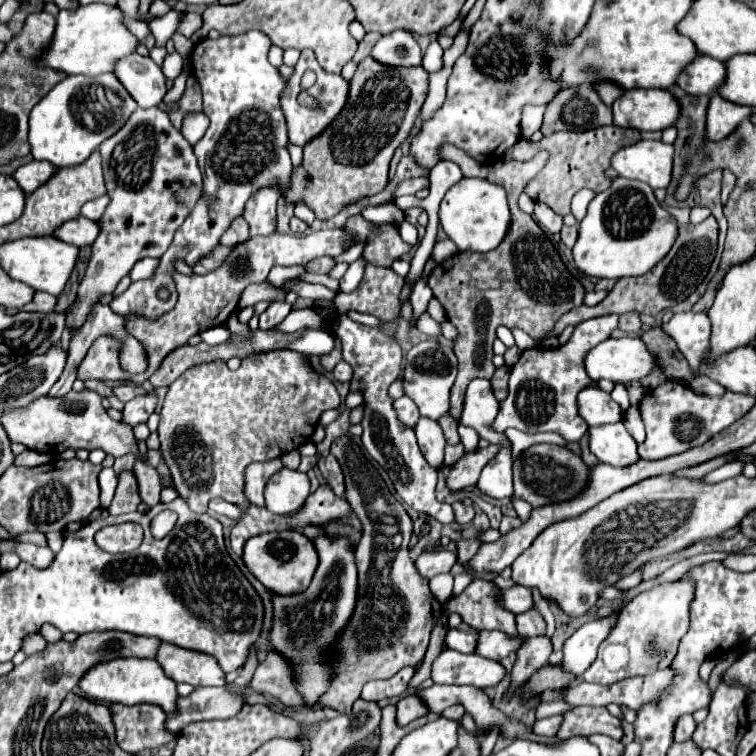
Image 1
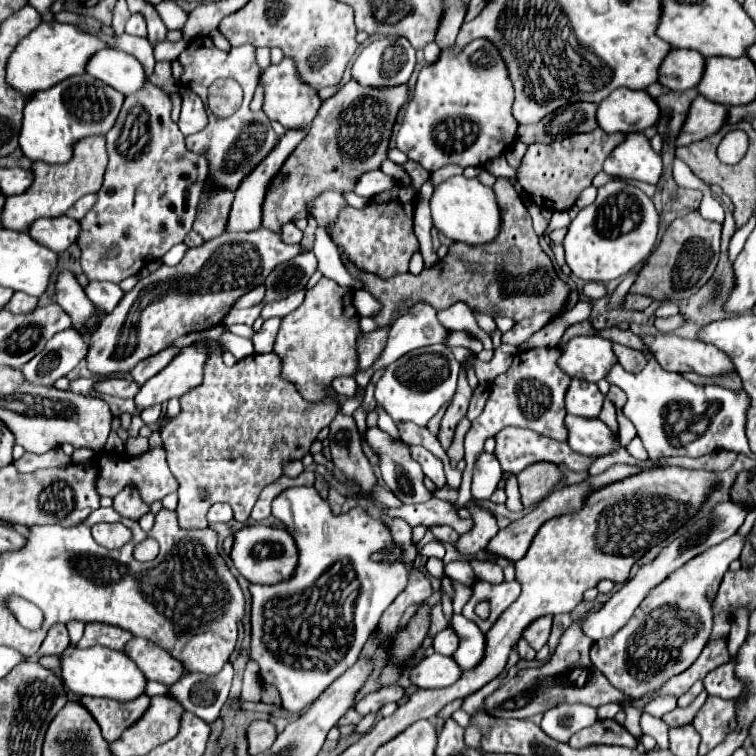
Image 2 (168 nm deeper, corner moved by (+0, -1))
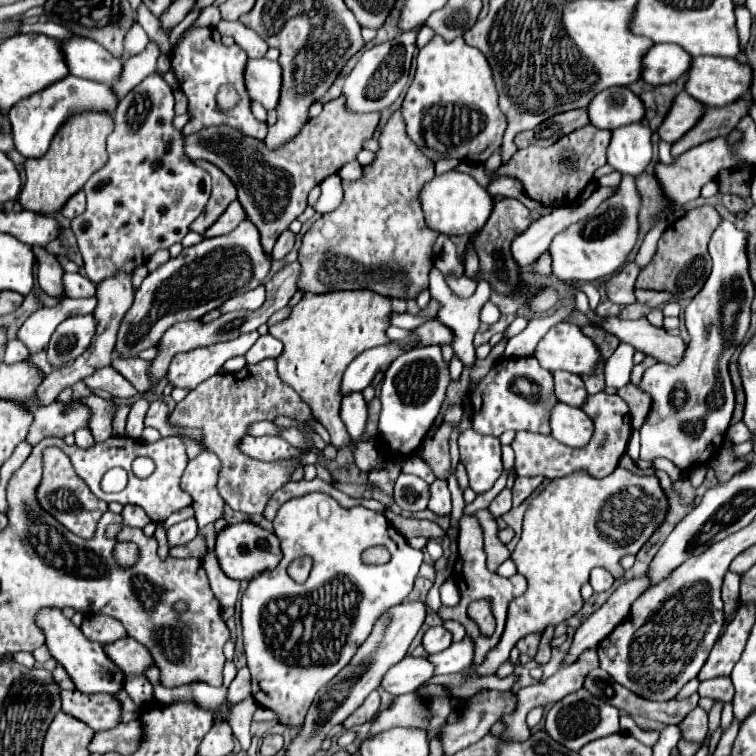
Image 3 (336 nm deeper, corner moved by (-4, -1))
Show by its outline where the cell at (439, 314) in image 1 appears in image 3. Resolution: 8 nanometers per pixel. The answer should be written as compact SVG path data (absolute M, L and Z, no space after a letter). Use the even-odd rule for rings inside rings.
M465 275L459 277L457 281L455 279L447 279L447 285L459 295L459 297L471 297L475 293L475 287L477 287L477 281L471 281L467 279Z

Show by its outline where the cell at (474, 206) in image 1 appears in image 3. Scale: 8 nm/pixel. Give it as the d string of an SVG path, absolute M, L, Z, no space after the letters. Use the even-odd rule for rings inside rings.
M447 171L443 175L435 175L419 193L419 203L427 227L445 235L471 235L487 223L493 209L493 201L487 189L483 189L471 175L461 171Z

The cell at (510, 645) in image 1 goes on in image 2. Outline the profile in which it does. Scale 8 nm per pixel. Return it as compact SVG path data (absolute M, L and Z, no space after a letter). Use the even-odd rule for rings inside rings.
M453 615L451 627L459 635L459 649L455 651L453 659L461 665L461 669L473 669L483 659L483 653L487 647L485 633L463 615Z

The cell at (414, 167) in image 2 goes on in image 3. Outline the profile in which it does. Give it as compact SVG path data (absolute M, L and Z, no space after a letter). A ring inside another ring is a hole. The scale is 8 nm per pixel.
M397 109L385 123L379 135L379 151L369 165L363 165L363 175L357 181L341 181L343 201L331 213L321 215L303 235L299 257L301 273L297 291L303 293L329 293L343 289L371 289L391 299L417 299L423 289L429 287L431 249L439 233L429 229L419 205L419 191L435 175L433 161L421 153L417 145L407 137L401 109Z

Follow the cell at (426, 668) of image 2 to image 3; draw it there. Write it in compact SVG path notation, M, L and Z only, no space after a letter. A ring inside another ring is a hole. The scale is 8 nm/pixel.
M405 657L383 675L381 687L391 695L403 695L417 691L431 677L433 677L433 665L427 659Z

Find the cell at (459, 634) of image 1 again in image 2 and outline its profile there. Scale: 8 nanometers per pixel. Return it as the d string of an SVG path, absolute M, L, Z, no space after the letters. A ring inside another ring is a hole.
M447 627L447 629L443 629L443 631L439 631L435 635L433 649L437 653L441 653L441 655L453 655L457 647L459 647L459 637L457 637L457 633L451 627Z

